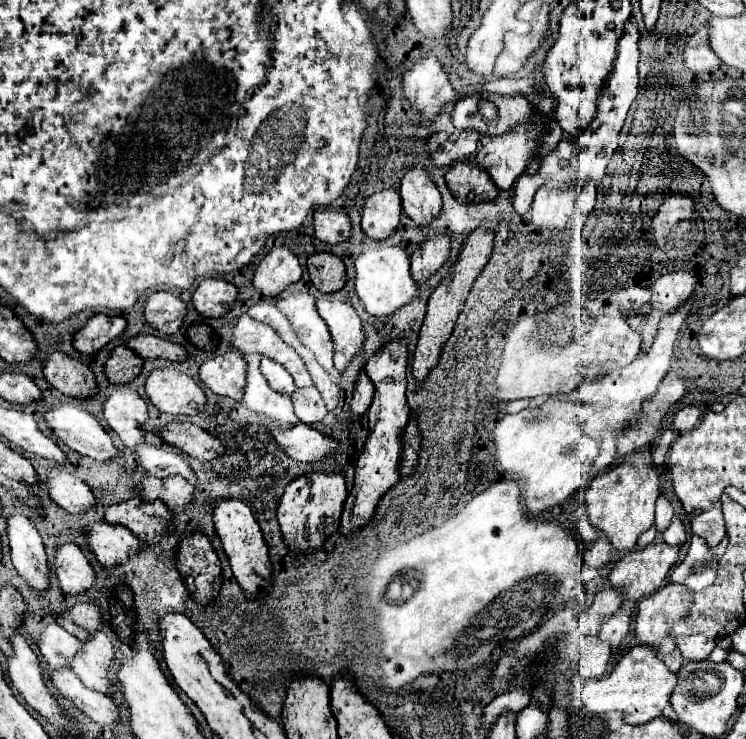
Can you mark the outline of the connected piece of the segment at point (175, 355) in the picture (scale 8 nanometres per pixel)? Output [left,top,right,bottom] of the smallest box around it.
[127,334,187,360]

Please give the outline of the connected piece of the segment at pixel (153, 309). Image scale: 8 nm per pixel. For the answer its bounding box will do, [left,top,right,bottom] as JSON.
[145,290,185,334]

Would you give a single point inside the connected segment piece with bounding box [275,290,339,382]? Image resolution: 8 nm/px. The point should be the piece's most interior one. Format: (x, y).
(298, 306)

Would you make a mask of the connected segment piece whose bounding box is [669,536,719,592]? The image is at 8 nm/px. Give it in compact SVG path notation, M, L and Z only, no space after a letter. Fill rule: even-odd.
M693 536L685 560L675 566L669 582L681 584L681 586L685 586L693 592L707 588L707 586L713 584L713 580L717 576L717 560L719 558L715 558L711 554L705 540Z

